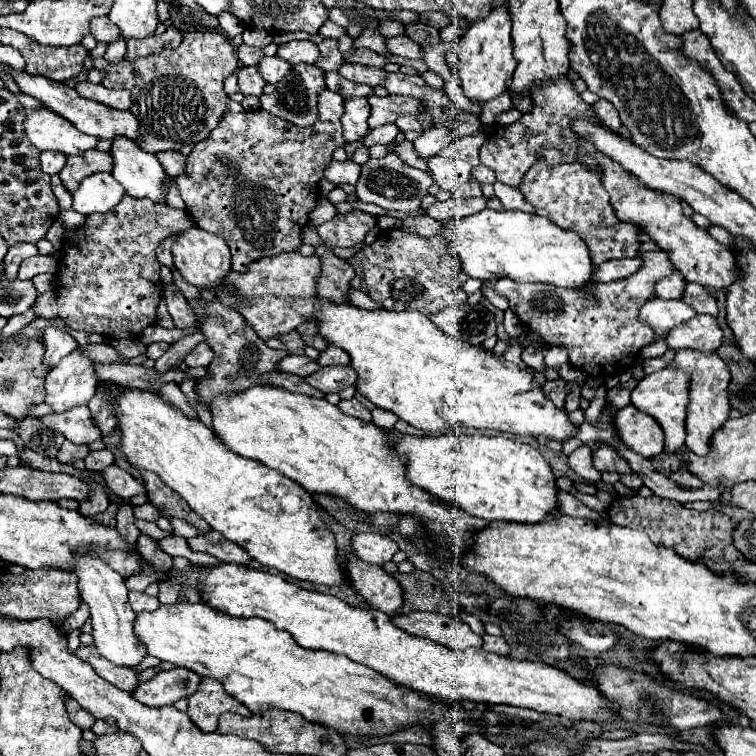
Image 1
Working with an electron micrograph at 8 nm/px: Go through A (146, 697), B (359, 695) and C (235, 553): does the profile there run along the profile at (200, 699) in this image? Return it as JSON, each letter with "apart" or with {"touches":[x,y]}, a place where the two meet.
{"A":{"touches":[197,688]},"B":{"touches":[228,692]},"C":"apart"}

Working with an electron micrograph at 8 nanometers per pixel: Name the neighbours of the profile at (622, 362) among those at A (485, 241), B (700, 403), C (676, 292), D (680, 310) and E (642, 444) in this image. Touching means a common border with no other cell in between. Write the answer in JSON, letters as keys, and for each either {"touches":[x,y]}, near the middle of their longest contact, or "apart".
{"A":{"touches":[545,283]},"B":"apart","C":{"touches":[660,279]},"D":{"touches":[644,321]},"E":"apart"}

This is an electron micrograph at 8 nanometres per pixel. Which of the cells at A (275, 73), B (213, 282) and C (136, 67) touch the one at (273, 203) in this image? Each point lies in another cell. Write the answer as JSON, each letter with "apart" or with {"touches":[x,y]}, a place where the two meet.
{"A":"apart","B":{"touches":[222,238]},"C":{"touches":[212,129]}}

